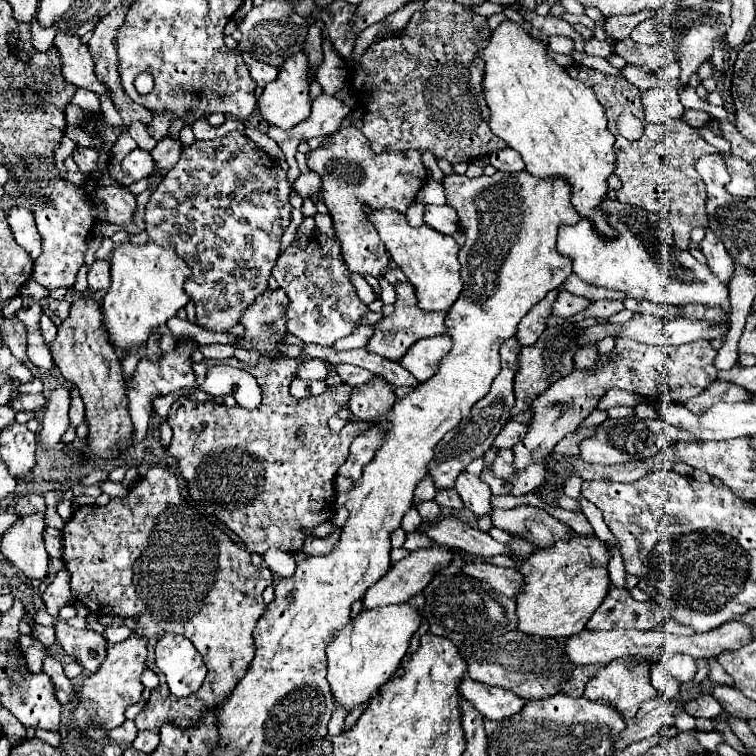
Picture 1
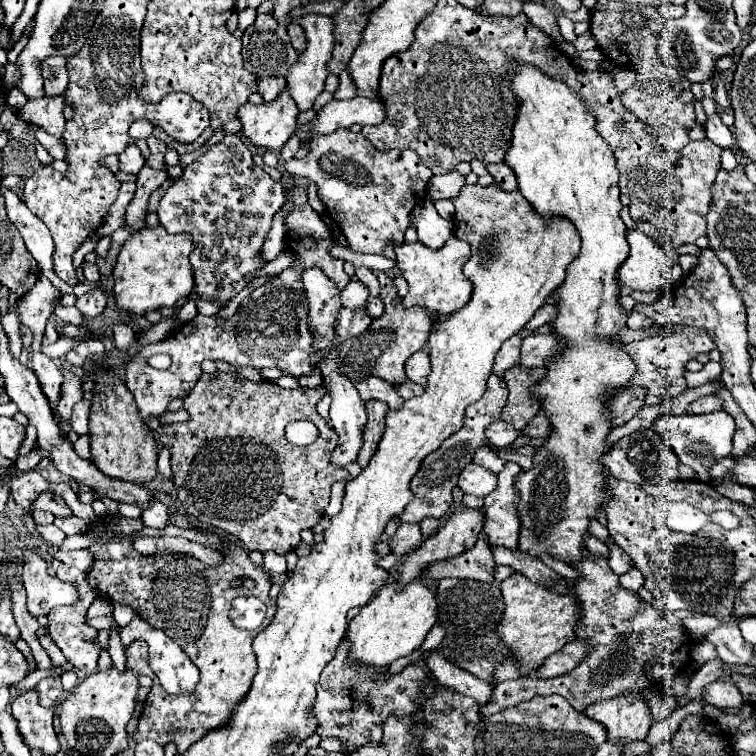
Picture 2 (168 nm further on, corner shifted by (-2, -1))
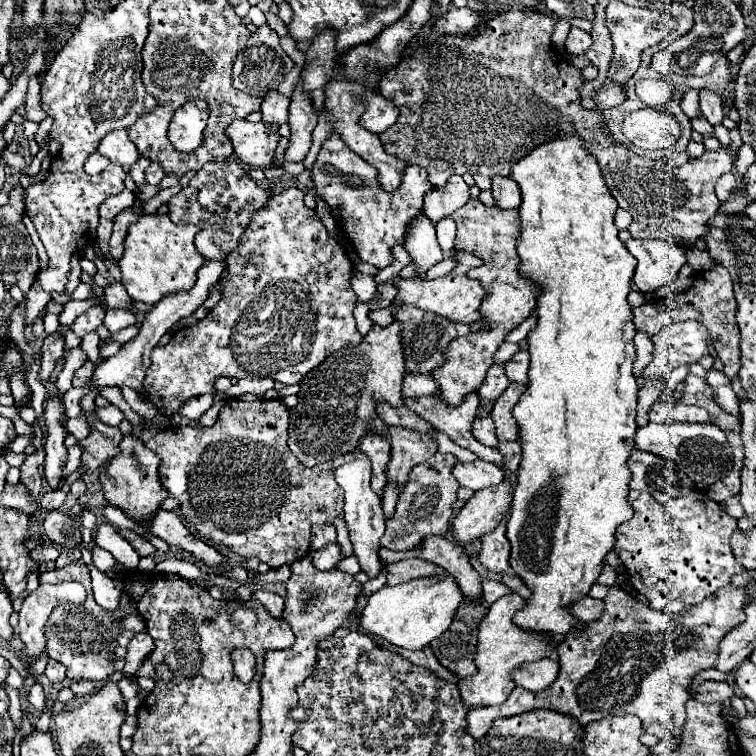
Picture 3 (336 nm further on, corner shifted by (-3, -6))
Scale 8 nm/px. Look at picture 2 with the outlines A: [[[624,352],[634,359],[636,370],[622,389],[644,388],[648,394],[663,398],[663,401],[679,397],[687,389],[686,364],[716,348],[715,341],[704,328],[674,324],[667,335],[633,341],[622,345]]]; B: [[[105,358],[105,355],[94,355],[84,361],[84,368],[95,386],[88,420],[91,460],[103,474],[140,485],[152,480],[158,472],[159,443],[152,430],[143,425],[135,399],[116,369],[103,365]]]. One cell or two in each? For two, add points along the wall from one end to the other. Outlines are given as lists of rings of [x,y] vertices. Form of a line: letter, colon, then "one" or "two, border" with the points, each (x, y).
A: one
B: one

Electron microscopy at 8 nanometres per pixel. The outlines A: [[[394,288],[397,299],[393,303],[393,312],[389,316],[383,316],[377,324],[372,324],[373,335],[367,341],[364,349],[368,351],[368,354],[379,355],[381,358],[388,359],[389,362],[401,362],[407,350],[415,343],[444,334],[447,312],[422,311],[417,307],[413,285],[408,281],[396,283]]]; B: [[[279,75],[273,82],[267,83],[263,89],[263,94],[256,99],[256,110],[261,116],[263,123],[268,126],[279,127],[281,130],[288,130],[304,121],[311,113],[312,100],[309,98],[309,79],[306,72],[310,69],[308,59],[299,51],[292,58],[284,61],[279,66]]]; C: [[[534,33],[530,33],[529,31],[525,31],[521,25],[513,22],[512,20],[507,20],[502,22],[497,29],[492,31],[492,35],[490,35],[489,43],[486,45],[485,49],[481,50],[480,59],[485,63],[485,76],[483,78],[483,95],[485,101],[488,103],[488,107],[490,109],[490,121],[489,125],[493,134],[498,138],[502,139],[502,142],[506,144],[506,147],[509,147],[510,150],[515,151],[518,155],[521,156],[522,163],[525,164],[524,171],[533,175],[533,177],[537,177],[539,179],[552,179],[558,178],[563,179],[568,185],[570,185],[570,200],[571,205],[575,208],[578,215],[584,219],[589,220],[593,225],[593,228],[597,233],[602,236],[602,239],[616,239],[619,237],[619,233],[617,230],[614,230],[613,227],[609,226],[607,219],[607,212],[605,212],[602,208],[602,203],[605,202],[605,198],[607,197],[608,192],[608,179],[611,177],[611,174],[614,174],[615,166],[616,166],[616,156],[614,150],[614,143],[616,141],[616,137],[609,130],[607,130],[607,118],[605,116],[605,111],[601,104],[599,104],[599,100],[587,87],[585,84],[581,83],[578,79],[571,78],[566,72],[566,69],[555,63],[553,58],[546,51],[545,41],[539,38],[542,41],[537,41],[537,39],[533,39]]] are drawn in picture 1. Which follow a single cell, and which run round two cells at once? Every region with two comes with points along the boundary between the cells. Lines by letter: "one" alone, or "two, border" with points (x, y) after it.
A: one
B: one
C: one

